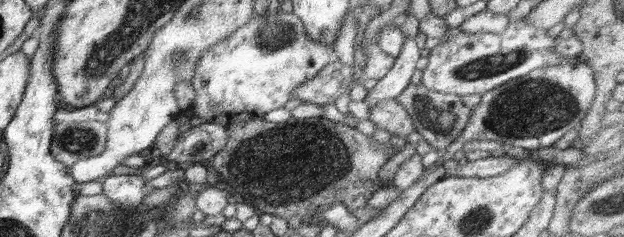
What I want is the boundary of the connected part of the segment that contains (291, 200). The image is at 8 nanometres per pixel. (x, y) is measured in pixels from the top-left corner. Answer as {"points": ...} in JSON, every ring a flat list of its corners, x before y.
{"points":[[325,116,297,120,289,118,287,122,274,124,263,117,253,118,228,126,227,146,223,147,209,162,214,173,222,175,231,187,255,205,256,210,263,213,279,215,289,220,294,215,301,216,322,212,337,203,342,203,353,213,359,207,365,207,369,198,382,187,379,181,379,169,404,149,408,142,406,137,392,135,389,142,378,143,354,127,333,122]]}

